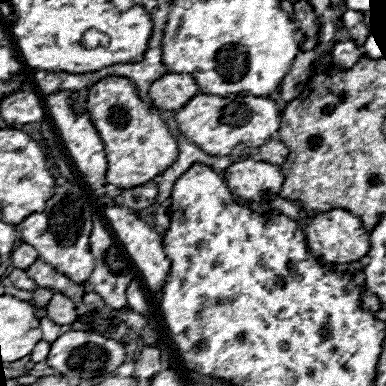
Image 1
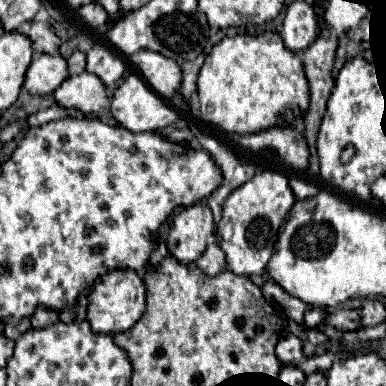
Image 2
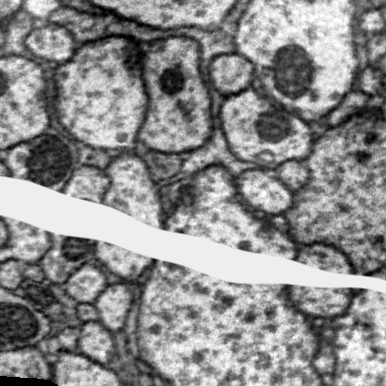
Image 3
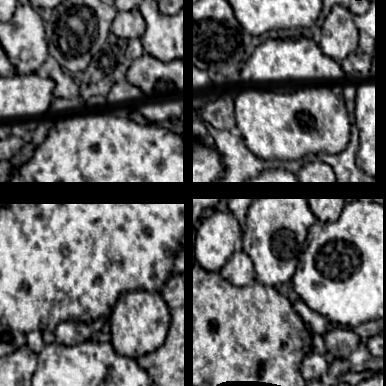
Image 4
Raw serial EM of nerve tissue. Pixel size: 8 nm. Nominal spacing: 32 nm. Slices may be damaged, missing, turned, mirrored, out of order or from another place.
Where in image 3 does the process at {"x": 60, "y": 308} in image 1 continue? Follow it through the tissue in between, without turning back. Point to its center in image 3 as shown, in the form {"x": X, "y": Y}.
{"x": 9, "y": 276}

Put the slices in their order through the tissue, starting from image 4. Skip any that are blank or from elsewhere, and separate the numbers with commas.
4, 3, 2, 1

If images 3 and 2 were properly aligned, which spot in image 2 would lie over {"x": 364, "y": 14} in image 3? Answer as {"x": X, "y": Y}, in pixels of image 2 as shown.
{"x": 383, "y": 304}

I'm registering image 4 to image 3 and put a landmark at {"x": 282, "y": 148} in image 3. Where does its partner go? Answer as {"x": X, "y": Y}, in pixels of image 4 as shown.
{"x": 264, "y": 258}

